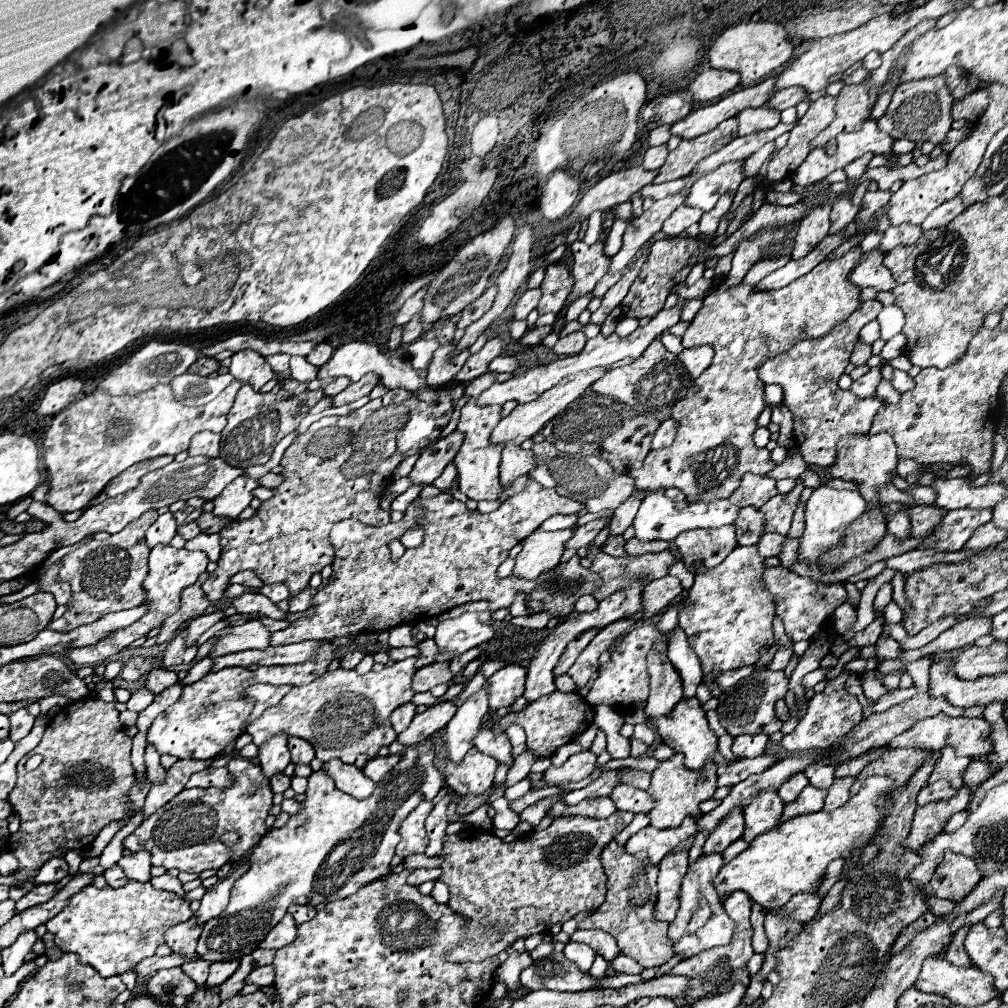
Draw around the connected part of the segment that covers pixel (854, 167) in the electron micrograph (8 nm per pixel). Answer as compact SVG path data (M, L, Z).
M860 156L858 160L852 160L850 164L846 164L846 168L844 168L844 172L846 172L846 176L850 178L850 180L856 180L856 178L860 178L864 172L866 172L866 168L868 168L868 162L872 160L872 156Z

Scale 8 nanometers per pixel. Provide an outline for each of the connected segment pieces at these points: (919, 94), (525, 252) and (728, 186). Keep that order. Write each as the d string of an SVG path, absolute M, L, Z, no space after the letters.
M934 76L926 80L910 80L902 82L896 86L890 106L884 112L882 118L876 120L878 128L890 134L894 140L896 138L908 138L912 142L942 142L946 132L950 130L952 118L950 118L950 108L954 100L950 96L950 88L946 86L946 76Z
M524 226L518 230L514 242L512 242L512 254L508 258L508 266L504 268L504 272L498 276L496 286L498 286L498 296L492 304L492 308L476 322L472 322L464 336L458 340L454 352L462 352L468 346L472 346L476 342L476 338L508 308L510 300L514 298L514 294L518 292L518 288L528 280L530 274L530 246L532 246L532 234L530 234L530 226Z
M730 162L720 168L716 168L710 174L704 174L686 196L686 206L700 208L704 212L712 210L724 192L736 192L738 184L744 180L742 176L742 164L744 162Z

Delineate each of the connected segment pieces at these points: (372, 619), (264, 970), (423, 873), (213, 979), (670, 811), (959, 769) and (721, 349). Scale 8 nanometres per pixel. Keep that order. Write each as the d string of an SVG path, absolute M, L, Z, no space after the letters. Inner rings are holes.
M530 482L524 492L508 498L490 514L470 512L466 504L454 500L450 492L442 492L424 502L414 500L400 522L382 528L364 526L356 520L342 520L334 524L330 532L330 542L334 546L334 582L314 594L312 604L318 604L316 614L312 618L294 620L286 630L274 632L270 644L282 646L302 640L330 642L352 632L390 630L400 624L428 620L472 600L488 600L490 610L510 608L520 590L526 600L530 600L536 582L514 580L512 576L498 578L498 566L508 558L510 548L530 536L546 518L554 514L578 514L584 508L584 504L560 496L556 490ZM418 516L422 516L420 522L416 522ZM414 526L426 530L424 542L418 548L406 550L398 562L392 562L388 542L400 538Z
M262 966L262 968L256 968L248 978L246 978L248 984L260 984L260 986L272 986L274 982L274 966Z
M418 868L418 870L414 870L414 872L408 876L408 882L410 882L410 884L414 884L414 886L420 886L420 884L422 884L422 882L426 882L426 880L438 880L438 878L440 878L440 874L442 874L442 870L440 870L440 868L434 868L434 870Z
M232 960L232 962L214 962L210 966L210 976L206 980L206 988L218 988L228 976L234 974L236 968L238 968L238 960Z
M676 754L672 756L670 760L664 760L658 764L658 768L652 772L652 784L648 788L648 794L654 796L656 800L656 806L654 810L648 814L650 816L650 826L654 828L678 828L682 824L682 820L686 816L694 816L694 818L700 818L702 812L700 812L700 802L704 800L710 800L712 794L716 792L716 764L714 762L706 762L706 766L698 772L694 770L688 770L684 766L684 756L682 754Z
M946 746L940 750L940 758L934 764L934 772L930 774L928 782L936 782L940 778L946 778L954 788L960 788L962 782L962 772L968 768L970 758L960 758L956 756L954 748Z
M776 228L742 242L734 252L732 270L720 284L720 290L706 296L702 310L684 332L684 348L710 344L714 348L714 360L694 380L690 392L672 408L672 418L678 422L674 442L662 450L652 450L644 466L630 472L639 489L672 486L686 496L688 504L702 500L714 502L728 498L744 474L768 474L776 468L770 452L756 448L752 442L756 418L766 408L764 382L758 378L758 368L800 340L826 336L860 306L860 290L848 280L850 270L862 258L860 248L852 248L842 258L818 264L806 276L780 290L756 292L752 286L742 286L740 282L746 270L774 244L782 242L786 232L786 228Z

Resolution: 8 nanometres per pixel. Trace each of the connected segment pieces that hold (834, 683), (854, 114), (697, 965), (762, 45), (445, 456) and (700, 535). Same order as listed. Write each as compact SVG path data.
M842 672L838 678L830 680L820 694L814 694L808 700L808 712L806 712L806 716L780 742L784 750L788 750L788 752L802 752L802 750L808 750L808 748L822 748L822 750L826 750L826 748L830 748L830 744L834 744L834 740L838 736L848 734L854 726L860 724L860 720L864 718L862 706L856 700L856 696L852 696L852 694L848 694L844 690L846 678L848 678L848 672Z
M844 84L840 94L836 96L836 118L810 142L810 148L824 146L830 138L836 138L840 132L858 130L866 120L868 106L868 90L864 84Z
M736 890L732 892L726 902L724 902L724 910L726 914L736 920L736 934L732 938L732 942L728 946L720 946L720 948L714 948L714 950L704 950L688 960L682 960L680 964L676 964L672 968L670 974L684 974L690 978L690 998L698 1000L702 996L708 996L708 994L716 994L716 992L726 992L734 982L742 982L742 984L748 984L750 982L750 974L746 970L746 962L752 958L754 950L752 950L752 926L750 926L750 906L752 906L752 900L746 896L746 892L742 890Z
M756 22L756 24L738 24L728 28L708 50L708 60L712 68L732 70L740 74L740 86L750 86L762 82L764 78L782 70L794 52L792 42L786 38L782 26L774 22Z
M454 432L446 438L436 440L432 446L428 446L420 454L414 470L410 472L410 476L408 476L410 482L414 486L432 484L442 474L442 470L454 460L454 456L458 454L458 450L462 446L462 438L464 436L460 432Z
M722 526L716 530L686 530L674 540L680 560L692 574L718 566L736 546L736 528Z

